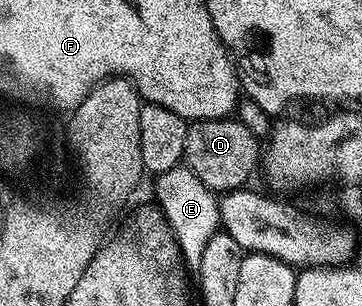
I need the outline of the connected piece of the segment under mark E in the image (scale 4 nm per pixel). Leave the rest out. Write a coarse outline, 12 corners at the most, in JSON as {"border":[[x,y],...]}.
{"border":[[187,166],[159,173],[159,215],[185,265],[221,231],[220,202]]}

